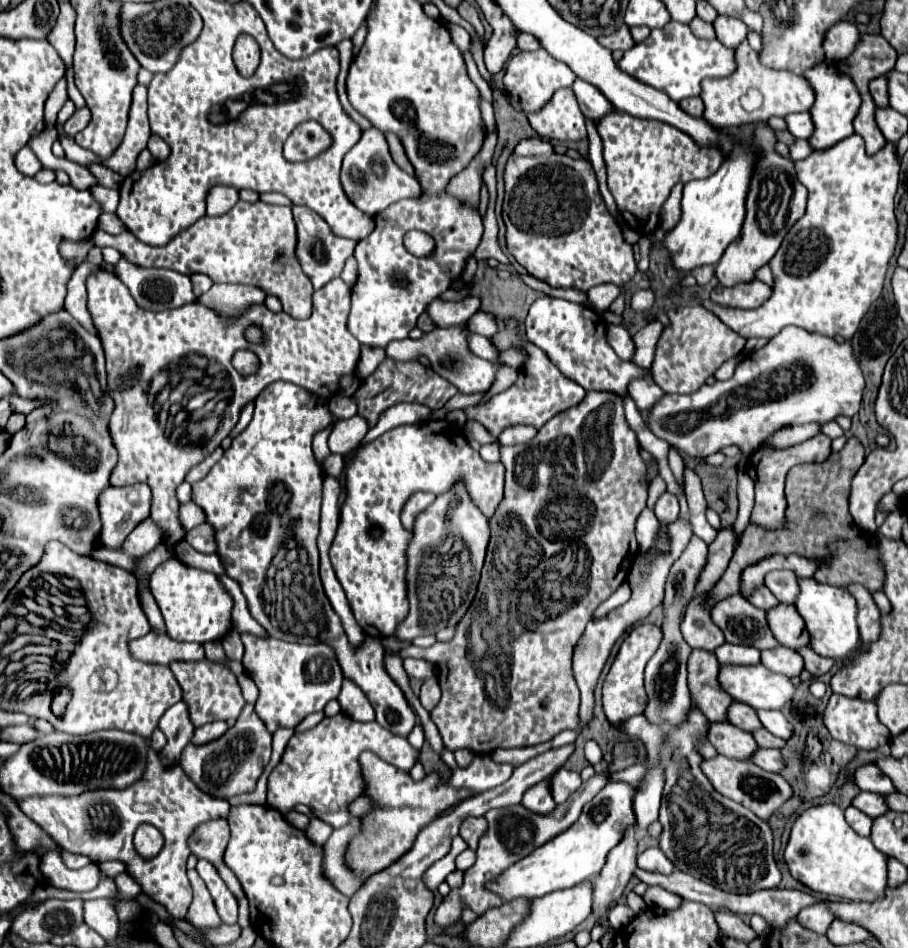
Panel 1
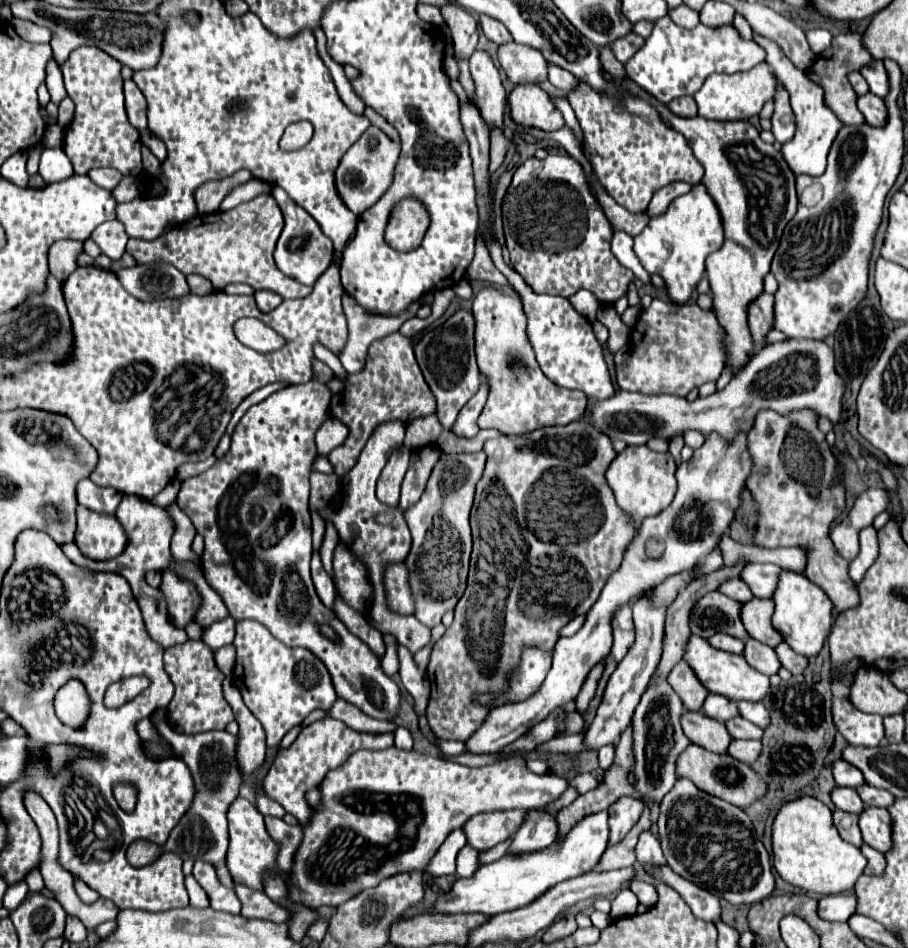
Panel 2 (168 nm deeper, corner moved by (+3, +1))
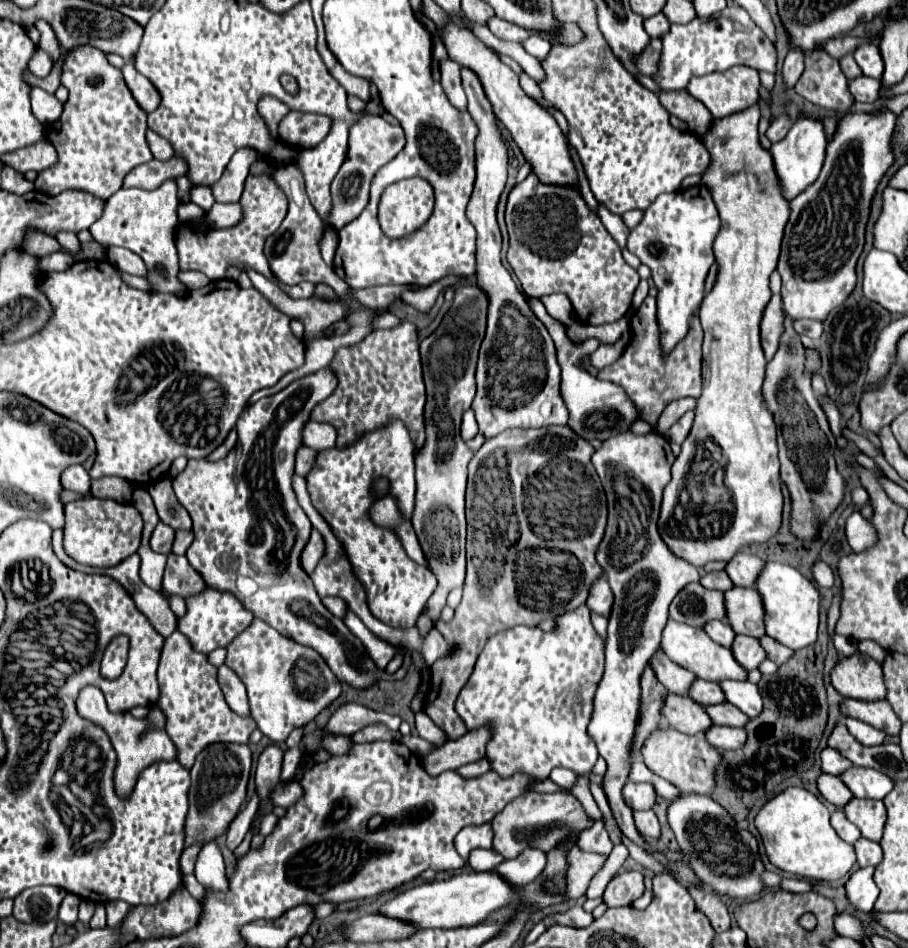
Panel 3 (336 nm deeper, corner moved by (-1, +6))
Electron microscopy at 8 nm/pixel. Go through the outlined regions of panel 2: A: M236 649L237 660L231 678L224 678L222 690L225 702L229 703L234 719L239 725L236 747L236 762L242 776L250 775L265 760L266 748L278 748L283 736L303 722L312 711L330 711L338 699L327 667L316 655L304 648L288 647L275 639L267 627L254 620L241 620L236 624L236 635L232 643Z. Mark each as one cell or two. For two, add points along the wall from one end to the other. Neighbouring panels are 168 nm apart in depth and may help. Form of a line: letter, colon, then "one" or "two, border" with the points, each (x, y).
A: two, border (231, 677), (244, 705), (260, 723), (265, 734), (266, 747)

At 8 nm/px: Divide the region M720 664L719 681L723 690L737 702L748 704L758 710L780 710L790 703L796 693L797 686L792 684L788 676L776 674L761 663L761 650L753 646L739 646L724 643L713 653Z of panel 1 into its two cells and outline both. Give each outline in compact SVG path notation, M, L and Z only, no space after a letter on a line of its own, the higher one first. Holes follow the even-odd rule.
M724 643L713 654L721 666L756 666L761 663L761 650L753 646Z
M721 666L719 674L720 686L737 702L748 704L758 710L780 710L790 703L796 693L797 686L792 684L788 676L776 674L763 666Z

